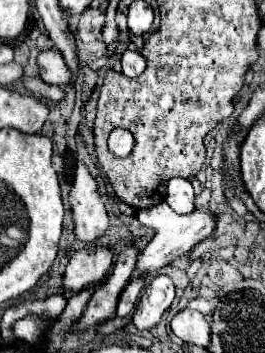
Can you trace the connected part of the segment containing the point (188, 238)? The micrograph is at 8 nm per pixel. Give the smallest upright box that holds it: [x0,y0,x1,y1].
[131,201,215,279]

